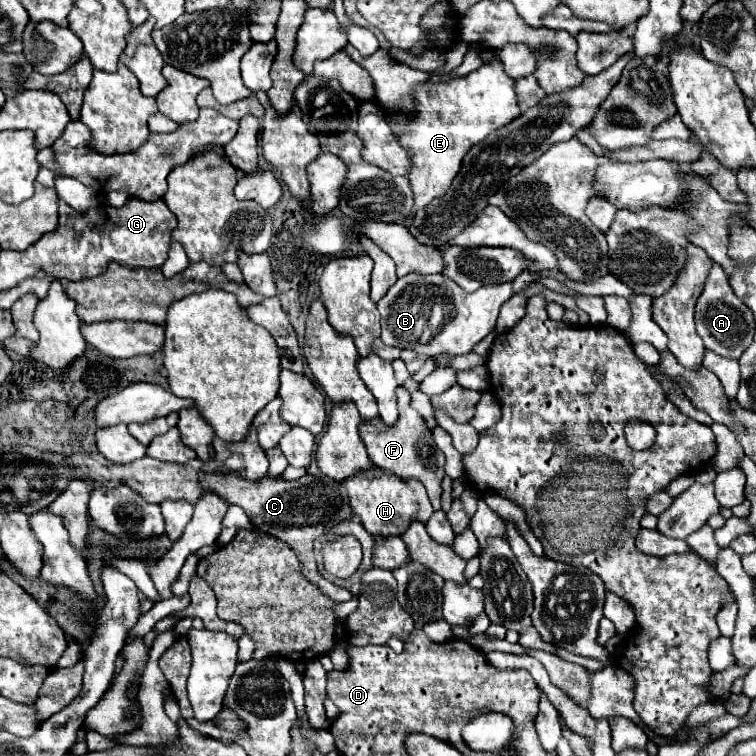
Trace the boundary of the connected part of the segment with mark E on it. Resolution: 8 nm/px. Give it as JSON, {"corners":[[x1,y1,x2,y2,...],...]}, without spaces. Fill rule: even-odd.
{"corners":[[498,61,482,65,468,73,468,77,454,79,446,85,422,83,416,87,416,123,396,133,400,143,412,151,410,183,414,191,412,213,425,207,436,197,444,194,460,171,462,157,472,145,488,137,494,129,510,123,520,115,514,79,510,79]]}

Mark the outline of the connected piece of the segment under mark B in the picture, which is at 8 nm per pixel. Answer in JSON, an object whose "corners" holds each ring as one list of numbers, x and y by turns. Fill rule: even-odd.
{"corners":[[408,273,400,277,388,293,378,301,382,321,382,343,412,349,434,357,438,353,466,355,470,349,494,331,502,303,512,297,512,281,504,285,482,287,474,293,466,293,454,281,440,275]]}

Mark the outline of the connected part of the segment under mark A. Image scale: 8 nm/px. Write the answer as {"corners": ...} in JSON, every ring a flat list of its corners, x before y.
{"corners":[[714,265,710,269,706,287,696,303,696,331,702,337,704,347,722,357,738,359,744,353,744,349,752,343,752,337,754,337,752,311,736,297,736,293,732,291,732,287,728,283,728,277,720,269,720,265]]}

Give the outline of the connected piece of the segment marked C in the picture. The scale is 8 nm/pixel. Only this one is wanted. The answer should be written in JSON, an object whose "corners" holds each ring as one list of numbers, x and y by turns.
{"corners":[[202,473,200,483,204,485,204,489,214,493,224,493,226,501,240,505,254,523,254,527,260,527,262,531,272,533,274,537,286,541,300,557,308,581,324,589,326,595,330,595,338,603,352,599,350,591,326,581,318,573,314,561,314,541,326,537,332,525,346,519,354,519,354,513,348,505,348,491,344,489,342,483,336,483,324,475,304,475,302,479,296,481,284,481,272,477,262,477,260,481,248,481,240,477,240,473]]}

